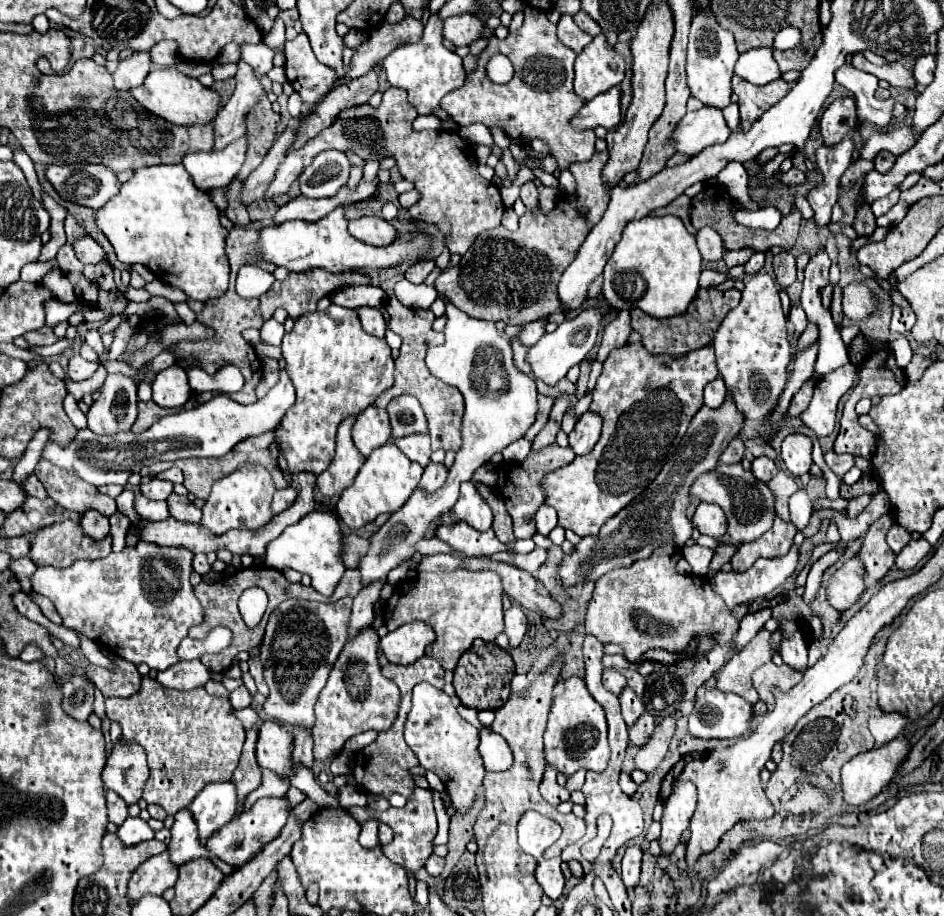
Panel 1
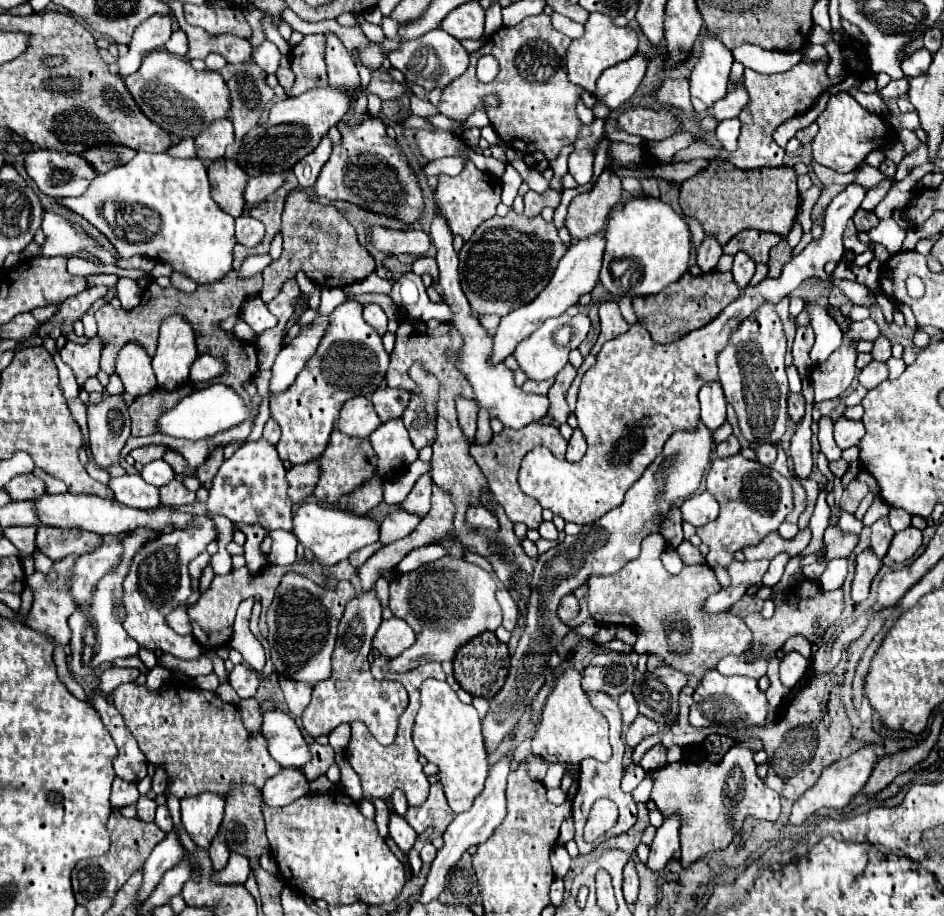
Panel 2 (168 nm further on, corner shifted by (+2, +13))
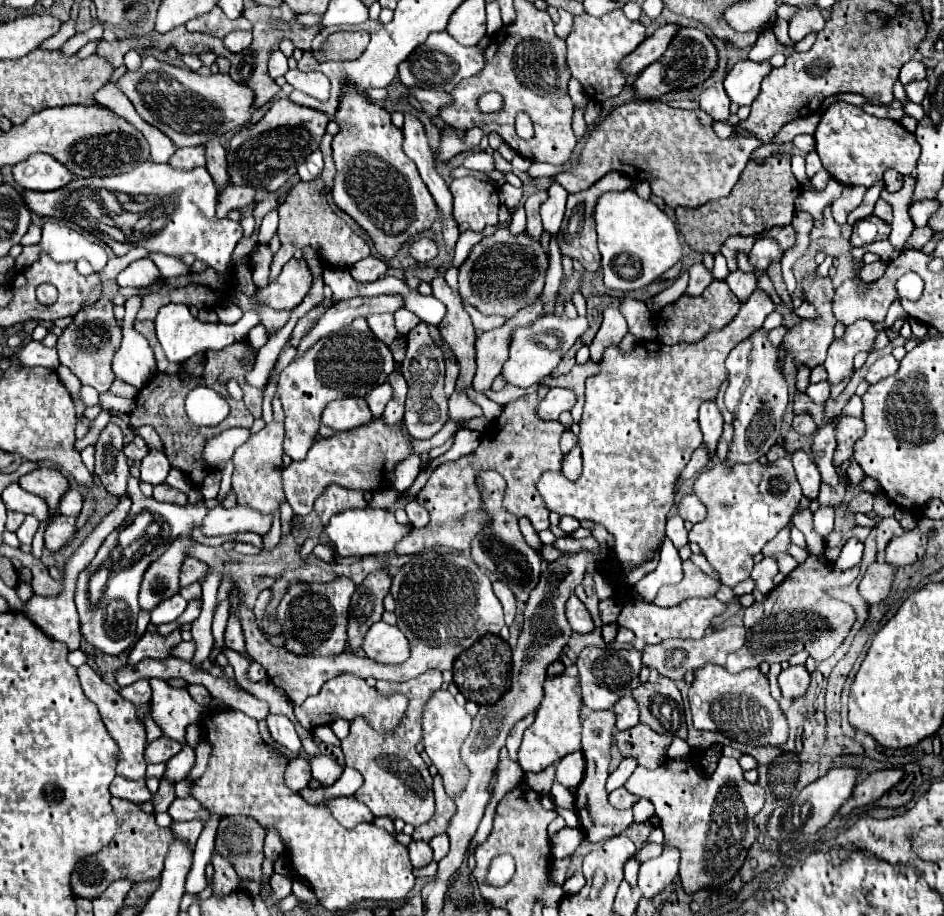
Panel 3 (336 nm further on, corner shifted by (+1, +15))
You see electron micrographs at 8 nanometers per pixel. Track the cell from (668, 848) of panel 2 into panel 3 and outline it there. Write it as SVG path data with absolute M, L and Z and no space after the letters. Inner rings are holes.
M664 848L660 858L644 862L638 872L638 888L642 896L650 900L658 896L666 886L670 886L678 876L678 864L680 852L676 848Z

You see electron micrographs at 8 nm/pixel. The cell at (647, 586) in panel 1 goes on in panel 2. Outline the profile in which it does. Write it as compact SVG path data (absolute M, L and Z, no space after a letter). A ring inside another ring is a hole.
M653 534L653 536L649 536L649 538L645 538L645 540L641 542L641 554L639 554L633 562L627 562L627 566L625 566L623 570L619 570L617 574L611 574L611 576L591 576L591 578L587 580L587 584L589 584L589 596L587 596L589 612L591 612L591 618L593 618L595 622L599 622L601 626L629 626L629 628L633 628L633 630L637 632L637 638L639 638L639 654L657 654L657 656L661 656L661 658L665 660L665 664L673 666L675 670L685 672L685 674L695 676L695 678L703 678L703 674L705 674L709 668L713 668L715 662L719 662L725 654L743 654L743 652L747 650L747 646L753 642L753 632L747 628L747 624L745 624L745 620L743 620L741 616L731 614L729 610L717 612L717 614L707 614L707 612L705 612L705 608L703 608L703 606L705 606L705 600L721 590L721 584L717 582L715 572L711 570L711 566L707 566L707 564L683 566L683 570L681 570L679 574L669 574L669 572L665 570L663 562L661 562L661 552L663 552L663 550L665 550L665 538L663 538L661 534Z

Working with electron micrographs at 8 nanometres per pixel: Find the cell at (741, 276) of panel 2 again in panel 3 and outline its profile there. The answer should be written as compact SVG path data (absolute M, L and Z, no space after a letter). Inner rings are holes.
M732 272L726 282L728 282L730 290L736 294L736 298L738 298L740 302L746 302L746 300L750 298L750 294L756 290L756 278L754 278L752 272L750 272L750 274Z

